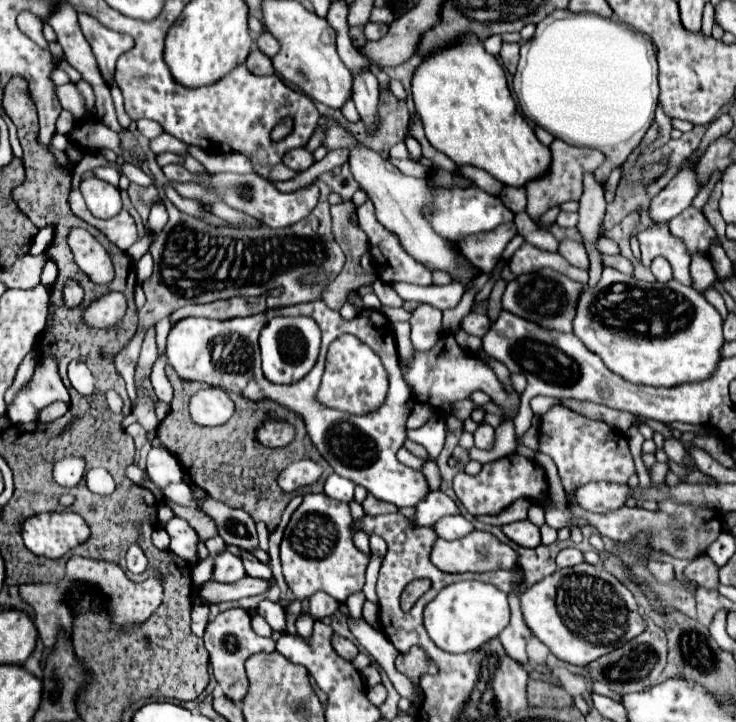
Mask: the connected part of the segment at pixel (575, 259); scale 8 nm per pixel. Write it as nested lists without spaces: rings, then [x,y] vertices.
[[[561,240],[559,242],[559,250],[557,250],[569,264],[577,266],[577,268],[589,268],[589,258],[587,258],[587,252],[583,248],[581,242],[575,242],[575,240]]]

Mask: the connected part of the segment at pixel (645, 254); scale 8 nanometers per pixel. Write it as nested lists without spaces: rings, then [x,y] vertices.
[[[668,223],[651,225],[637,232],[637,240],[641,244],[641,262],[645,266],[649,266],[655,256],[663,256],[673,268],[673,278],[683,286],[692,287],[689,272],[691,254],[687,252],[687,248],[683,248],[683,240],[675,240],[675,236],[671,236]]]

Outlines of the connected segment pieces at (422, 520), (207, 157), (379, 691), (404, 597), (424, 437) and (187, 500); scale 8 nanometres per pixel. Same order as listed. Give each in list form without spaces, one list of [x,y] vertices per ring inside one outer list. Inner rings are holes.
[[[441,490],[429,492],[427,498],[421,500],[415,508],[417,508],[417,514],[413,518],[413,524],[417,524],[417,526],[433,526],[435,520],[439,520],[443,516],[457,516],[457,514],[461,514],[461,510],[457,508],[455,500],[451,500]]]
[[[191,146],[189,152],[209,170],[209,174],[217,174],[217,172],[255,173],[249,166],[249,162],[245,162],[245,156],[241,154],[207,154],[197,146]]]
[[[375,684],[375,686],[369,688],[367,696],[369,696],[369,700],[371,700],[375,706],[381,706],[381,704],[385,702],[385,698],[387,698],[387,690],[385,690],[383,684]]]
[[[413,580],[411,584],[405,586],[403,594],[401,594],[401,608],[402,610],[411,610],[411,606],[419,600],[421,594],[425,594],[429,590],[431,582],[429,580]]]
[[[433,416],[425,426],[417,428],[417,430],[405,430],[407,438],[425,446],[429,452],[431,460],[437,460],[443,442],[445,442],[445,418],[441,416]]]
[[[175,484],[171,488],[167,488],[165,496],[169,500],[173,500],[175,504],[181,504],[181,506],[187,506],[187,508],[197,508],[199,502],[193,498],[193,488],[189,484]]]

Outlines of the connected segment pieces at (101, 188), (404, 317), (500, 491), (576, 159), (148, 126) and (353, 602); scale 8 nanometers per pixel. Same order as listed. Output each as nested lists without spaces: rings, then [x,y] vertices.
[[[89,176],[81,182],[81,194],[85,198],[87,208],[97,218],[107,220],[119,214],[121,210],[119,188],[111,186],[105,180],[99,180],[97,176]]]
[[[383,307],[382,311],[385,314],[385,316],[388,318],[390,323],[409,321],[411,317],[411,313],[404,310],[402,307],[400,308]]]
[[[509,454],[495,462],[483,464],[483,470],[477,476],[459,472],[453,478],[453,490],[459,502],[467,508],[467,512],[473,516],[479,516],[479,514],[499,514],[509,504],[513,504],[517,498],[529,498],[533,502],[543,504],[547,498],[549,484],[545,480],[543,468],[539,468],[533,460],[527,460],[519,454]]]
[[[553,140],[551,146],[551,164],[549,170],[527,182],[525,190],[527,190],[527,214],[537,220],[541,214],[545,214],[549,208],[559,206],[567,200],[579,200],[583,194],[583,174],[585,172],[593,172],[603,164],[603,154],[599,150],[587,150],[587,148],[575,148],[565,144],[563,140]]]
[[[137,120],[137,130],[147,138],[155,138],[163,132],[163,128],[153,120]]]
[[[355,592],[355,594],[347,600],[349,618],[353,618],[353,620],[363,620],[363,602],[365,602],[365,594],[363,594],[363,592]]]

